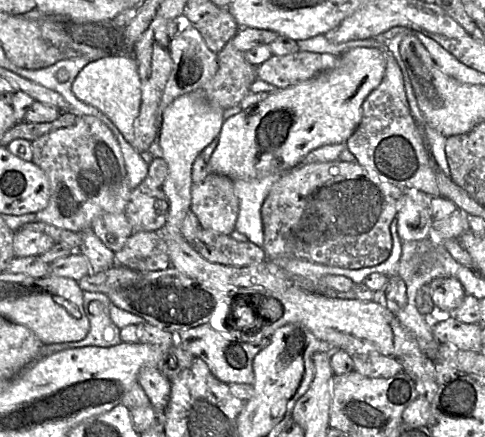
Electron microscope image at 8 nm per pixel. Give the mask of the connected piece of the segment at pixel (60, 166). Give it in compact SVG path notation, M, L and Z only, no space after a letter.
M90 115L78 116L73 126L51 131L32 141L31 147L31 162L43 170L49 183L49 203L36 213L36 222L82 232L92 228L94 220L105 213L126 212L132 189L122 150L116 136L98 118Z

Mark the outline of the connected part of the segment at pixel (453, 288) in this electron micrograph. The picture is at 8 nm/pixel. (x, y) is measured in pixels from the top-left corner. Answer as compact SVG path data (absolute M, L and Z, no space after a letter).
M454 277L437 278L430 287L434 305L444 315L452 315L466 296L461 282Z

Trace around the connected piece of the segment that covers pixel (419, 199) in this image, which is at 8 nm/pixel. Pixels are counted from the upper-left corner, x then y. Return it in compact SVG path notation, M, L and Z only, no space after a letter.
M405 190L396 216L397 231L401 240L419 241L429 238L433 222L431 201L431 196L420 190Z

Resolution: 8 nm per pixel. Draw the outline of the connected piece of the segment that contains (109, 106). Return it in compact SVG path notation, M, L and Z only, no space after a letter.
M134 55L111 56L90 62L75 78L72 91L79 100L105 114L134 146L135 124L141 105L140 75Z

